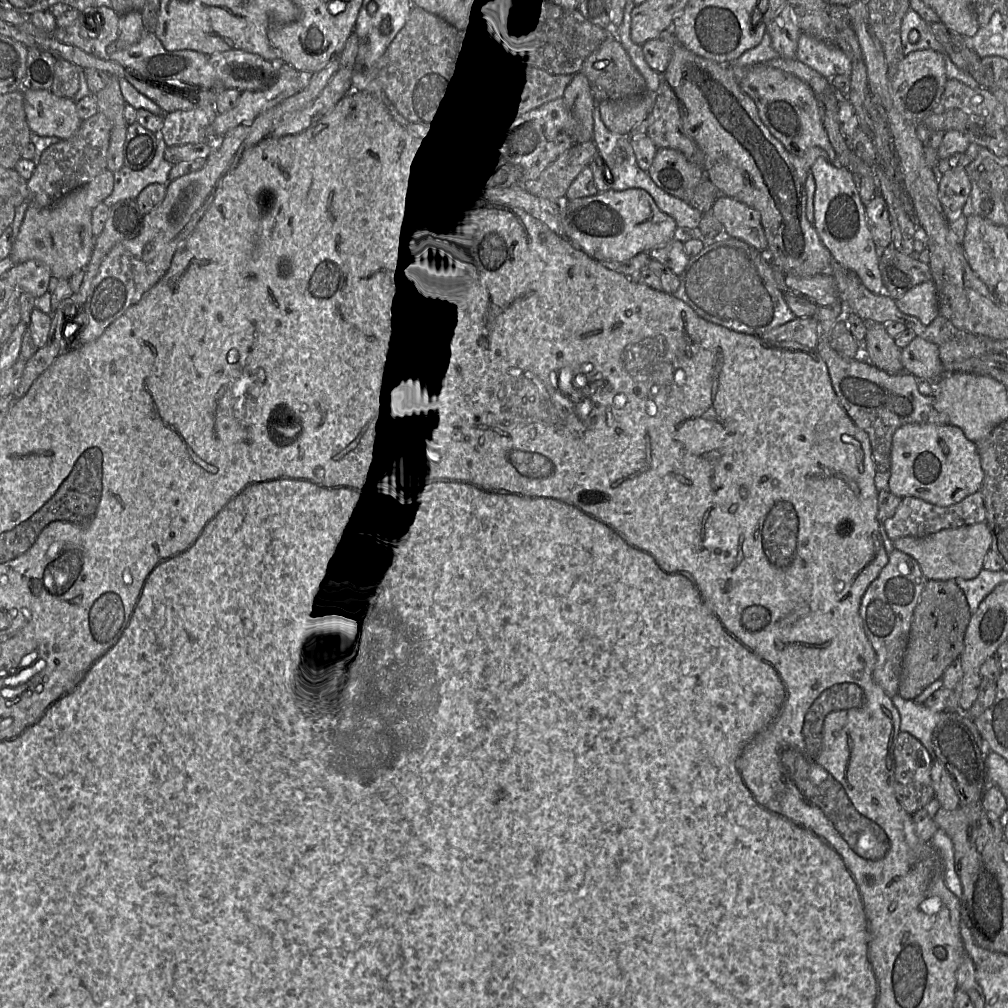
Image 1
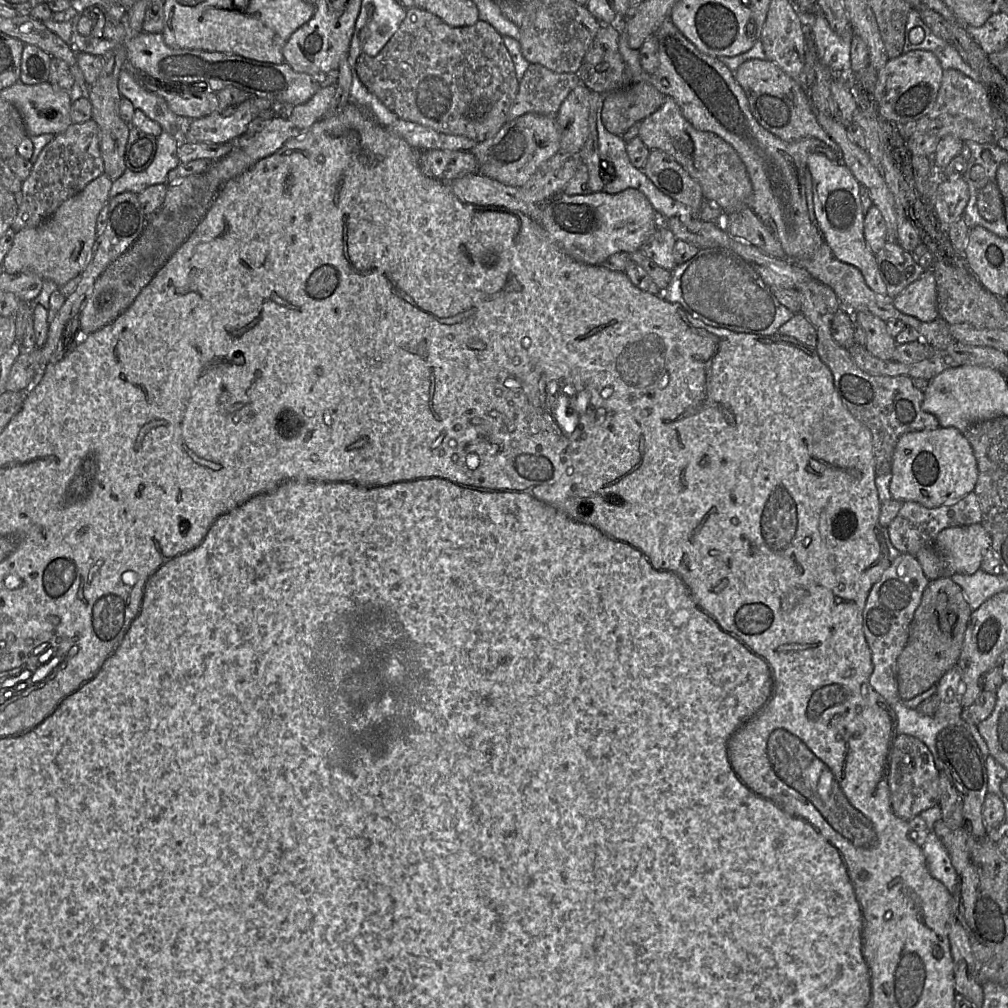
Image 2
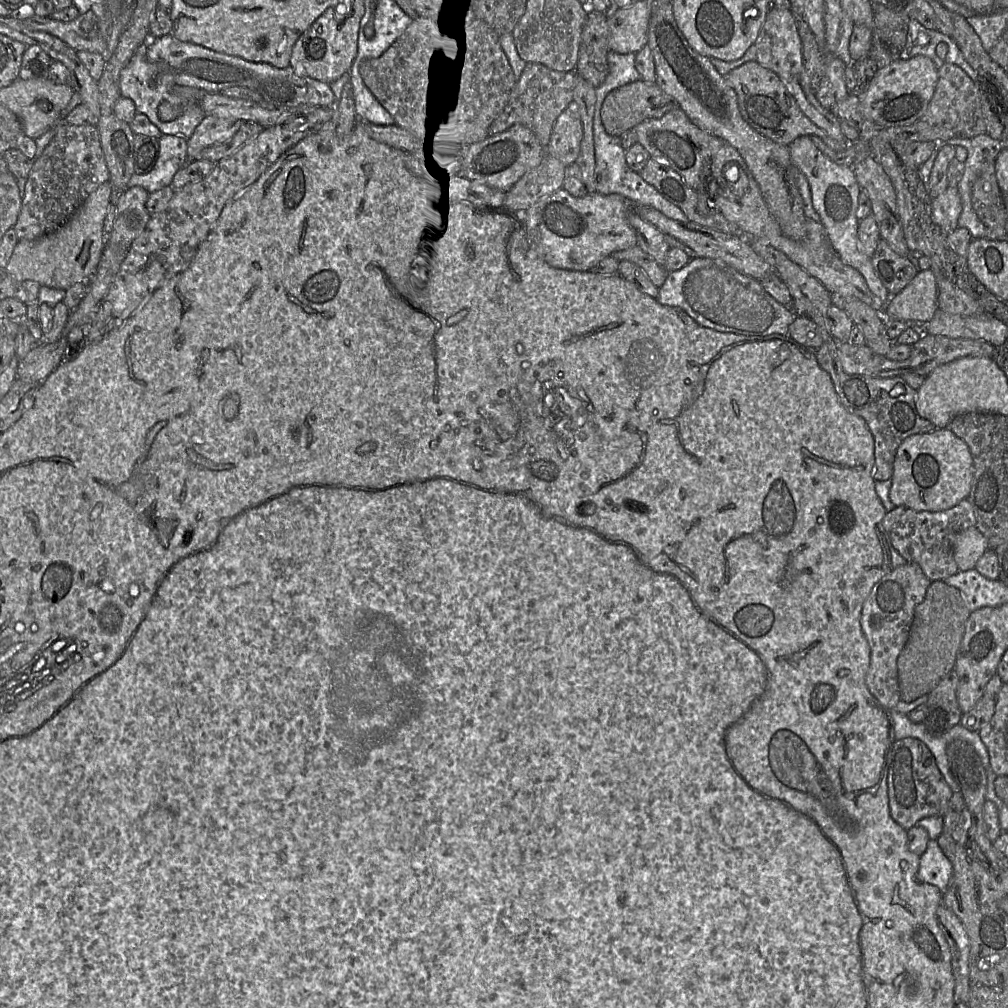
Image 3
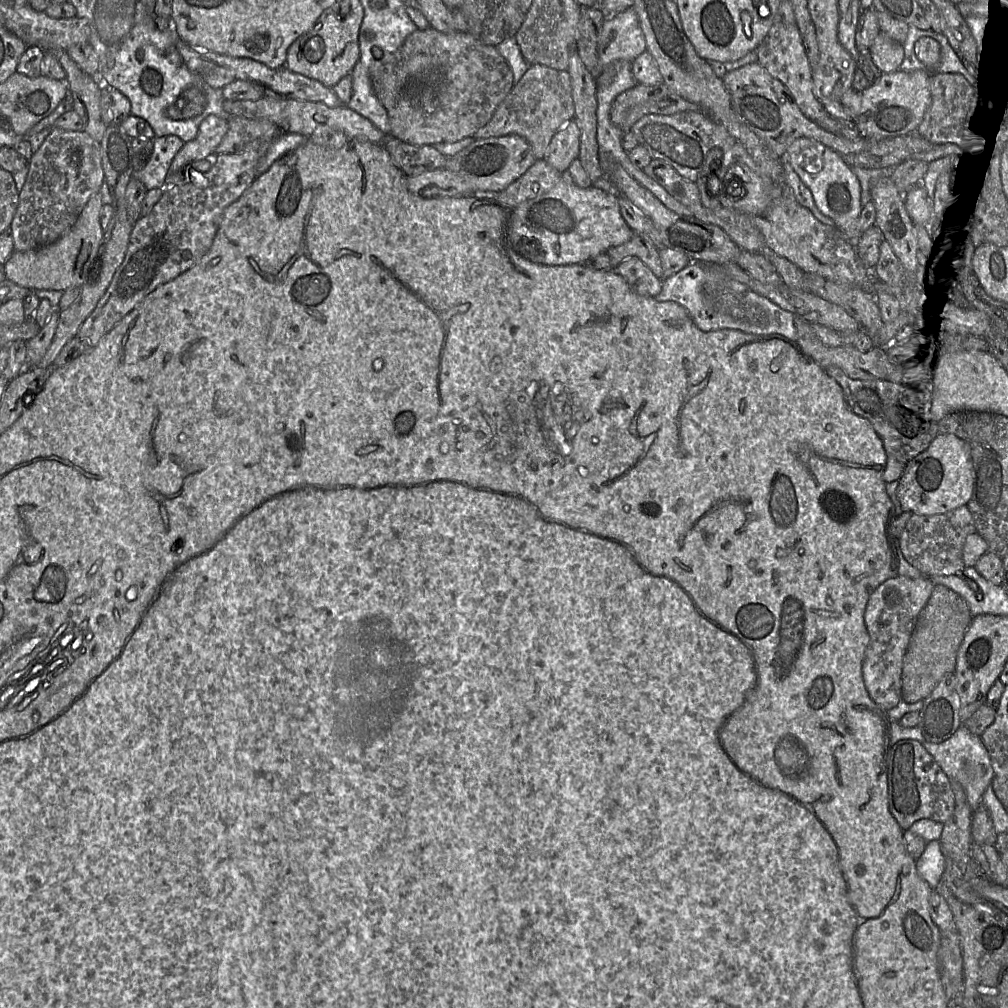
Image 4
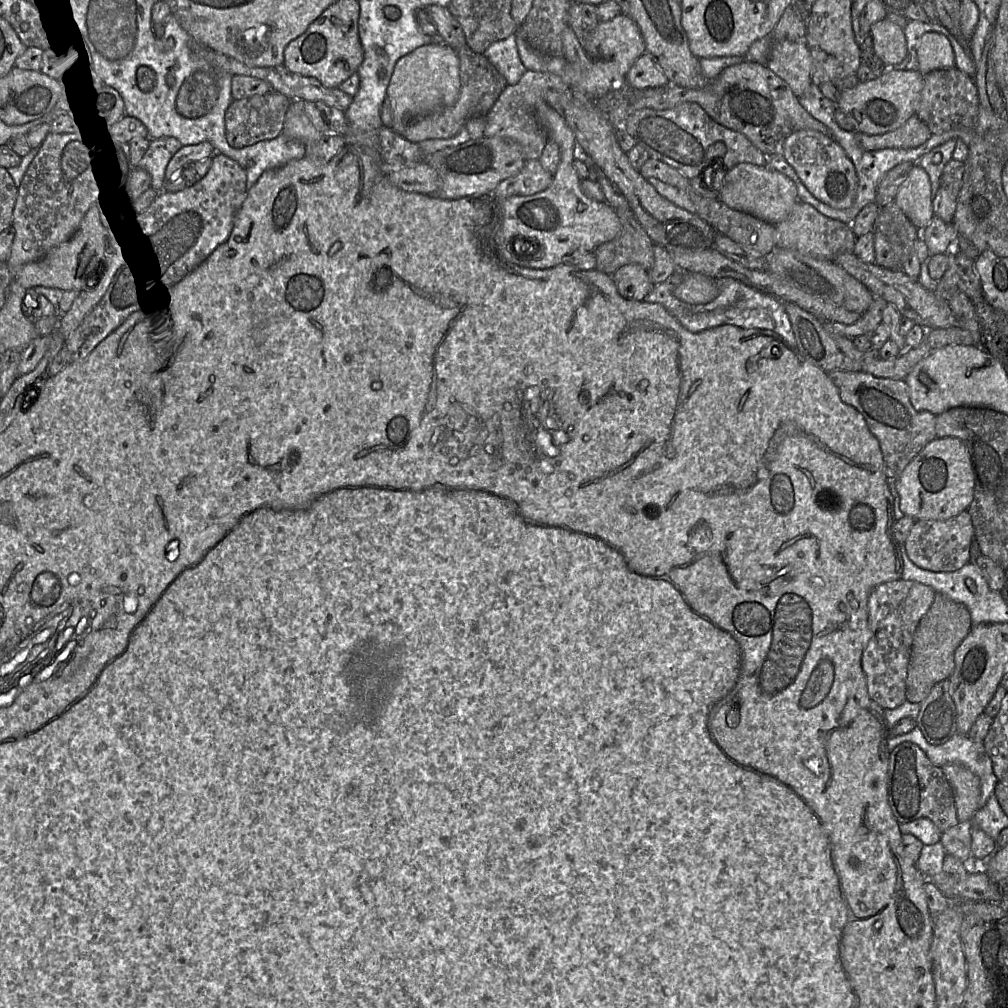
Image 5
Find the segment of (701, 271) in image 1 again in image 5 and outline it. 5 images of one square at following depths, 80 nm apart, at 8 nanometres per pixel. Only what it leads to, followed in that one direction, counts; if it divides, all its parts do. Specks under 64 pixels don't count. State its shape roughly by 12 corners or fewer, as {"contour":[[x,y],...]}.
{"contour":[[684,272],[643,300],[662,304],[688,331],[723,325],[795,336],[783,301],[732,279],[692,305],[674,296]]}

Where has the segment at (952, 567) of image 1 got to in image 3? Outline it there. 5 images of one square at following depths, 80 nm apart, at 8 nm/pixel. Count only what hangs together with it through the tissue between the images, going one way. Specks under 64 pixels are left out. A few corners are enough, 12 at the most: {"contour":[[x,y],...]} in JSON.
{"contour":[[976,526],[949,534],[961,571],[976,569],[990,549]]}

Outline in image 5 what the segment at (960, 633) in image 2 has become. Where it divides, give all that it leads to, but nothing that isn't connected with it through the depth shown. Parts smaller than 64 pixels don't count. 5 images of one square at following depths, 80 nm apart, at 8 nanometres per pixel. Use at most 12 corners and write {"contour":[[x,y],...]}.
{"contour":[[936,592],[913,636],[906,701],[948,679],[973,628],[961,602]]}

